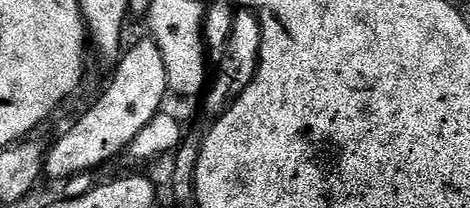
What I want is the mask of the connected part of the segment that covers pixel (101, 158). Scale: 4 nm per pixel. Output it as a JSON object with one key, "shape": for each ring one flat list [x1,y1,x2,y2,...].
{"shape":[[150,37,140,39,132,48,125,50,119,56,115,64,116,73,112,77,112,84,100,95,100,100,92,107,89,115,84,115,53,147,47,148,44,157,43,178,47,179,72,179,75,175,80,175,83,171,92,171,95,167,100,167,103,163,108,163,111,159,116,159,120,154,127,152,131,148,134,137,150,125,150,121,156,115,161,114,164,98,169,98,170,92,166,81,166,64,162,61,162,49]]}

